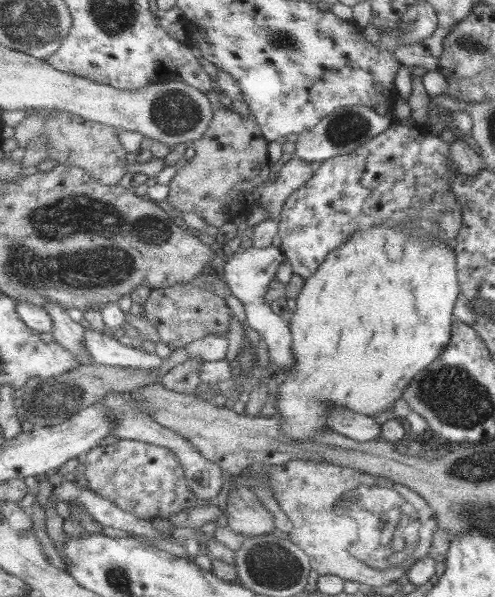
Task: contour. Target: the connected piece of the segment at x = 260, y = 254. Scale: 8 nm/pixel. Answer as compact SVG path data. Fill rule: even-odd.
M250 246L248 249L239 249L236 254L226 256L224 265L224 280L231 288L231 292L242 304L246 310L246 320L248 326L254 329L266 342L270 360L278 364L285 374L291 373L291 368L295 365L295 356L293 353L294 337L290 323L282 316L272 312L272 308L267 302L267 290L270 283L278 278L280 266L287 261L282 250L276 246L266 248L255 248Z

